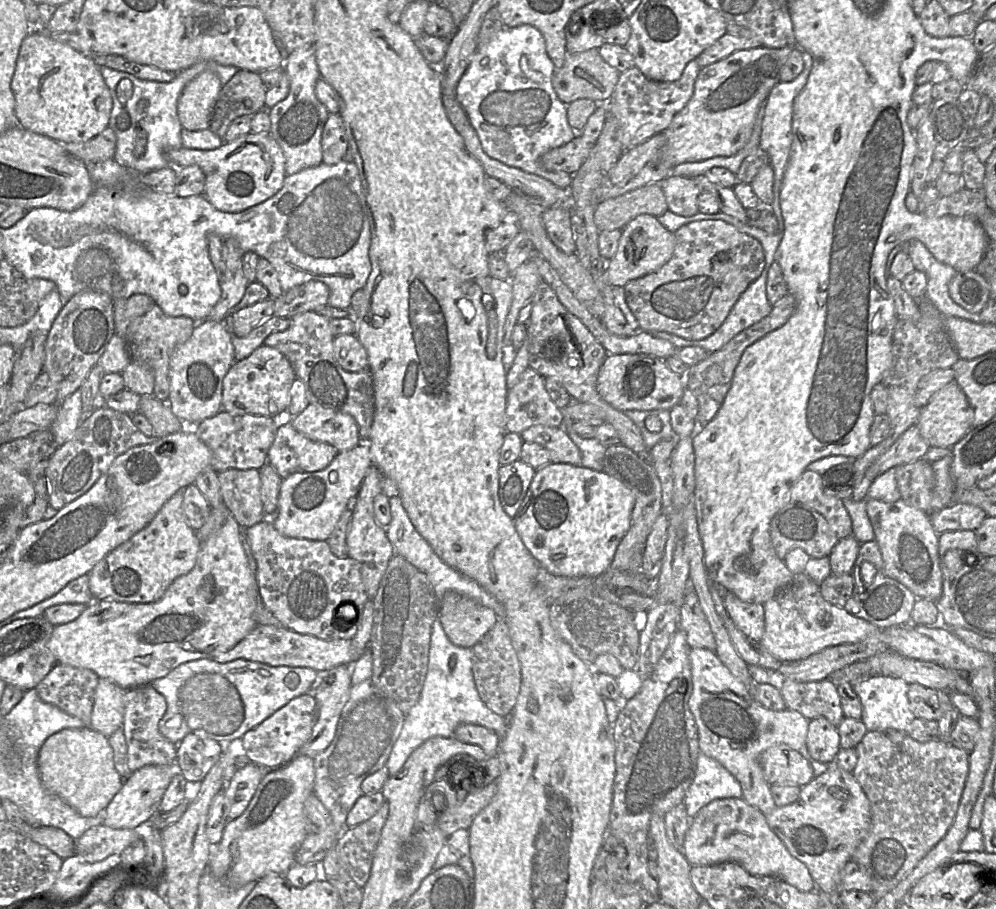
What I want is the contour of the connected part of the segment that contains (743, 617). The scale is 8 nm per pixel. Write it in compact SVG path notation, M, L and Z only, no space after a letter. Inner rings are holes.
M724 591L723 603L736 627L752 641L759 642L765 631L763 604L744 602L730 591Z

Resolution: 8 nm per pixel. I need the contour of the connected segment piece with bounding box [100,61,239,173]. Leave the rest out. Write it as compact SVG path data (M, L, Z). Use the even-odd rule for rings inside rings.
M202 61L177 73L171 82L157 82L141 80L132 74L100 66L100 72L113 99L109 127L116 133L117 143L114 159L120 165L136 169L141 173L160 170L171 165L167 158L167 151L183 147L181 138L183 127L178 115L178 100L185 86L206 70L215 73L223 86L239 71L234 66L224 66L214 61ZM123 79L130 80L133 84L133 94L125 103L120 101L117 94L117 87ZM140 100L148 101L145 112L138 112L137 106ZM122 111L126 111L131 120L130 127L125 130L120 130L116 126L116 118Z

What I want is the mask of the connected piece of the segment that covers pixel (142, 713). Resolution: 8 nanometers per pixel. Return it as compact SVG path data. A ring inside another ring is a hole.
M152 685L137 686L125 691L122 729L127 743L128 767L131 773L148 765L170 765L176 762L177 745L159 731L159 722L166 709L166 699Z

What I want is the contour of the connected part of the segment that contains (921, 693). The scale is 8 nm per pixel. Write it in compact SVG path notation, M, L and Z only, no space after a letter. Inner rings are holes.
M919 683L909 684L908 700L914 716L927 720L939 721L946 712L955 708L947 692Z

